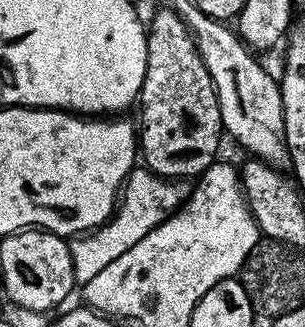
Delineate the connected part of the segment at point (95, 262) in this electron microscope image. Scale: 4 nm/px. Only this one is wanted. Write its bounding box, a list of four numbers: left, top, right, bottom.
[70,165,191,284]

